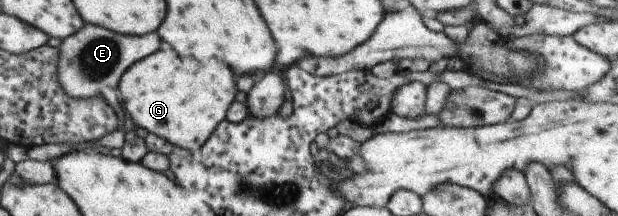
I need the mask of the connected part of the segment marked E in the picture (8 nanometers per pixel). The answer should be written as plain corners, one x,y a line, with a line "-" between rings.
84,24
77,32
64,38
58,48
58,69
57,75
59,84
63,90
73,99
84,99
87,97
103,97
113,108
114,111
120,111
118,107
117,85
121,75
134,63
143,57
149,56
159,48
159,38
157,34
143,34
143,36
120,35
119,33
101,28
97,25

